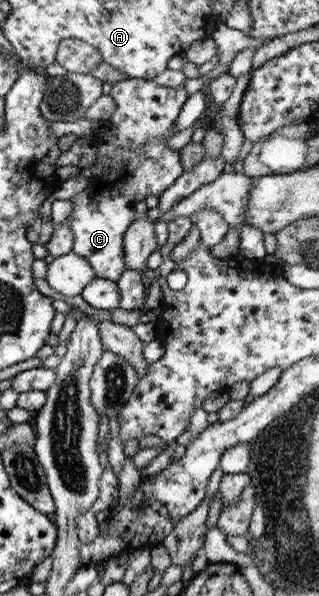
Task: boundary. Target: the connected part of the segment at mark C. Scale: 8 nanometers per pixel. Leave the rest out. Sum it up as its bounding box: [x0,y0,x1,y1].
[62,78,188,282]

